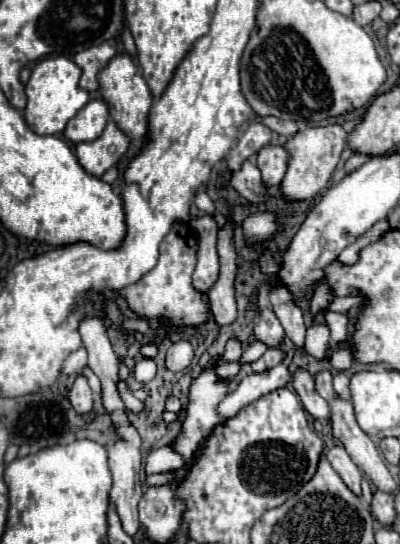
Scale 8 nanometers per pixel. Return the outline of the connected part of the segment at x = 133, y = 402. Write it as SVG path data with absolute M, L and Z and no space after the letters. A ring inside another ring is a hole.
M120 382L118 388L120 388L120 394L122 394L122 400L124 400L126 408L128 408L130 412L134 412L134 414L140 414L140 412L144 410L144 402L138 400L134 394L130 394L130 392L126 390L126 382Z

